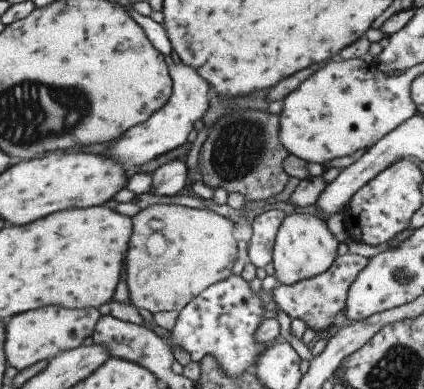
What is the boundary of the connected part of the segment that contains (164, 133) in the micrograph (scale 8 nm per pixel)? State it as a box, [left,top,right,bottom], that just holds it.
[103,62,208,164]

